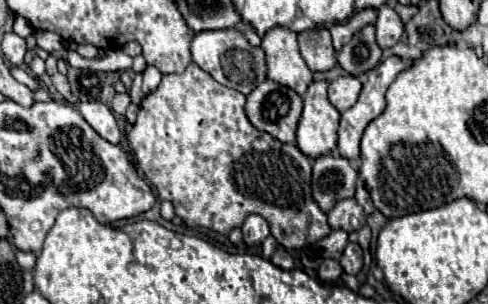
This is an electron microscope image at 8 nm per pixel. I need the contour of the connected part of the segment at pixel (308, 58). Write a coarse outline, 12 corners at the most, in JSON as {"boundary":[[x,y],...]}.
{"boundary":[[325,28],[299,34],[301,56],[313,72],[337,64]]}

